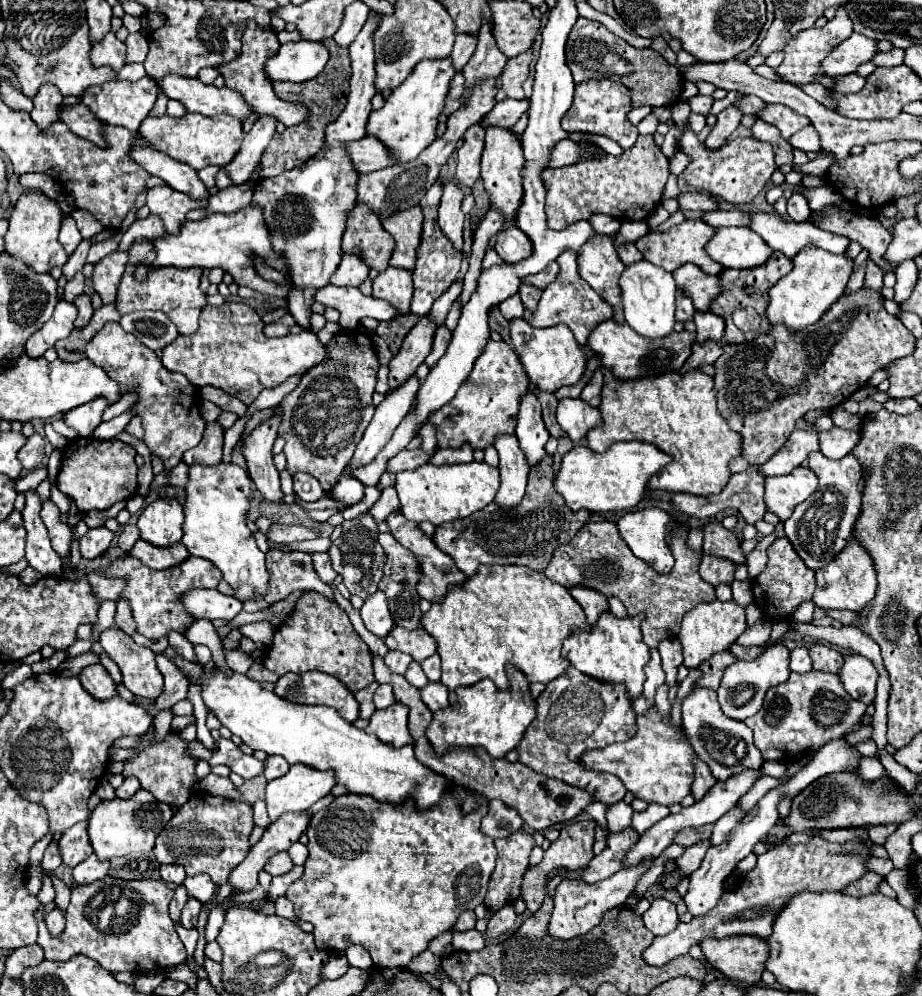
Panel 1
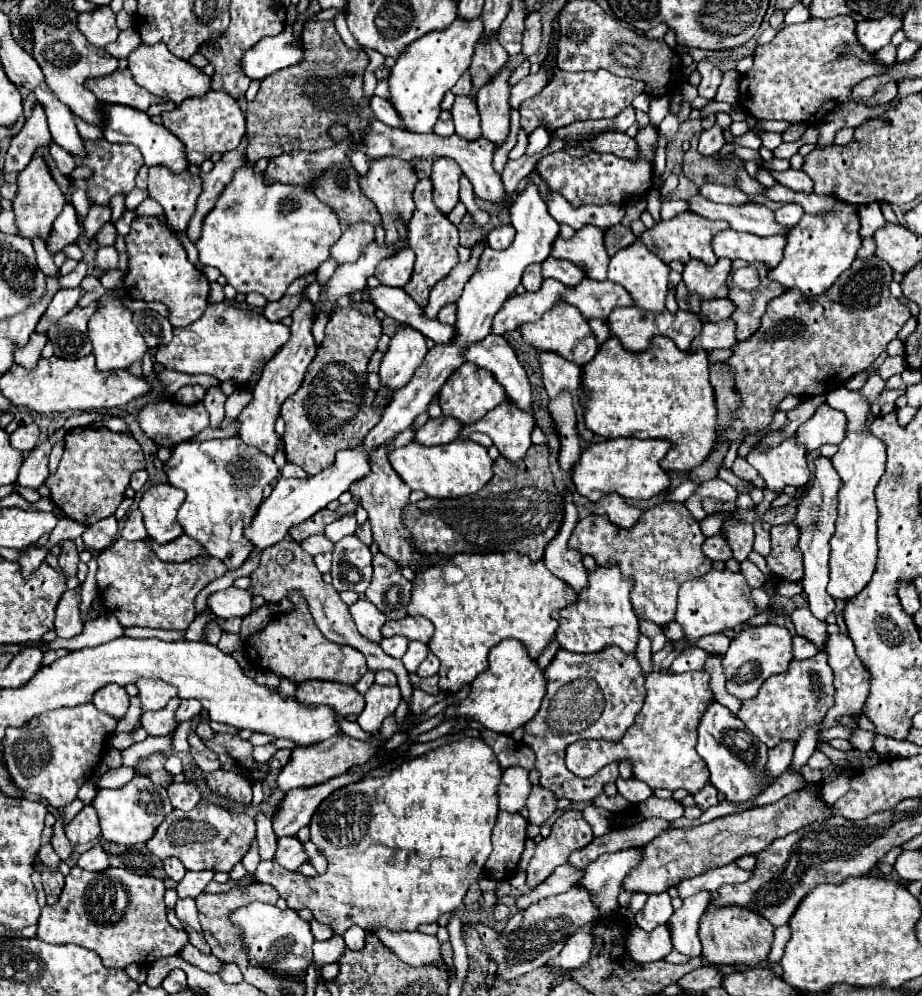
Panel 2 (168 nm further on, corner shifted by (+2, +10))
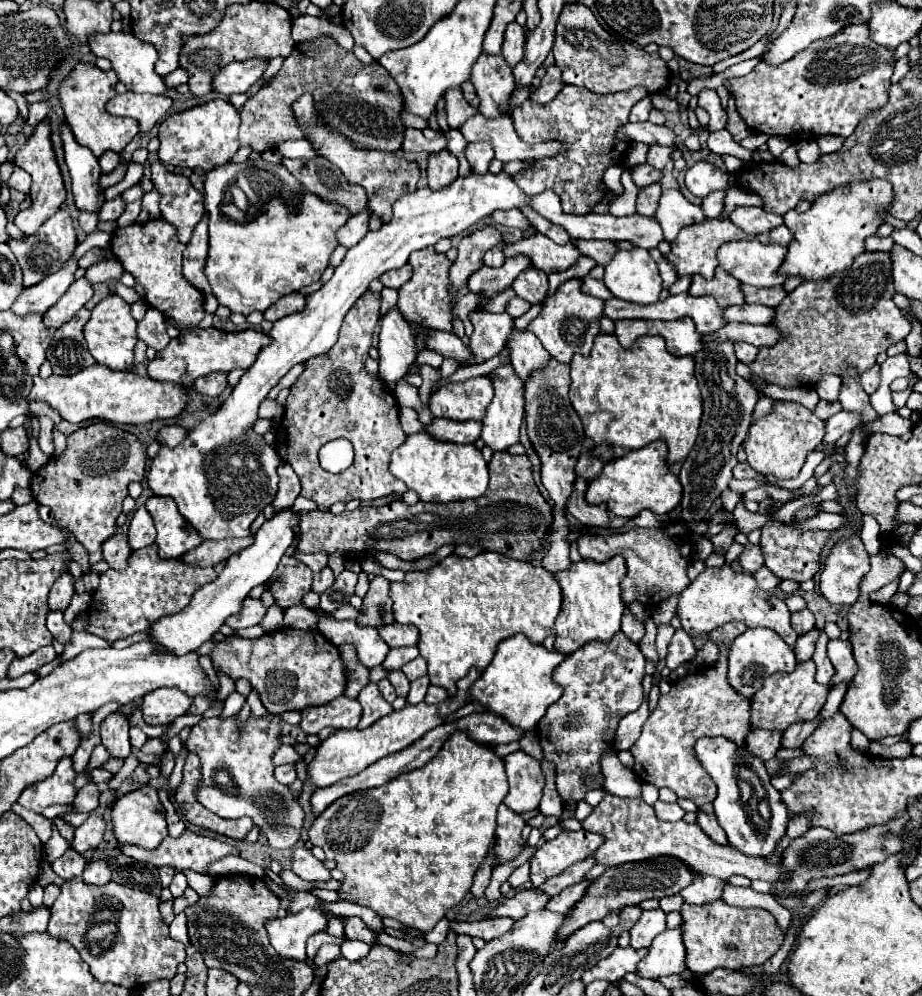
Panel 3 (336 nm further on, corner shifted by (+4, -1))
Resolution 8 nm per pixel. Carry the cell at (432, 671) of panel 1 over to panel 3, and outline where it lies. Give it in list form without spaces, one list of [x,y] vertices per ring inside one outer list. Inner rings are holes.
[[[424,675],[424,677],[416,679],[416,681],[412,681],[410,693],[408,693],[408,703],[412,703],[412,705],[420,703],[420,701],[424,699],[424,695],[426,695],[426,689],[428,689],[428,685],[430,685],[430,679],[428,679],[428,675]]]

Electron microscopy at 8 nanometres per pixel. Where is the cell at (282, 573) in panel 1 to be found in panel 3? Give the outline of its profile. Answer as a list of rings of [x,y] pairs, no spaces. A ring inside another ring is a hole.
[[[282,557],[276,573],[264,583],[264,587],[274,595],[276,605],[288,609],[292,605],[302,605],[302,597],[312,591],[312,569],[298,561],[296,557]]]

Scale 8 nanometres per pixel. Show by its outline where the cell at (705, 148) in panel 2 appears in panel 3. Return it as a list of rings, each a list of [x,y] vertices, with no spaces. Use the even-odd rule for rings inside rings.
[[[698,161],[686,171],[686,187],[696,197],[706,197],[712,191],[728,187],[728,175],[724,175],[710,161]]]

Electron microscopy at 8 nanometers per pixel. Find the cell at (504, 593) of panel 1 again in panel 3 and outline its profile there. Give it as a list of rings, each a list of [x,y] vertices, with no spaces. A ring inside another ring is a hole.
[[[490,551],[472,559],[448,555],[432,569],[406,573],[404,583],[392,583],[390,589],[396,621],[418,627],[418,649],[420,655],[428,661],[430,683],[446,689],[448,695],[456,693],[458,679],[466,677],[470,669],[478,669],[482,673],[492,661],[498,643],[510,639],[512,635],[524,633],[532,643],[542,643],[548,635],[554,633],[554,621],[562,607],[562,589],[554,575],[548,575],[548,571],[544,571],[538,563],[524,563]]]

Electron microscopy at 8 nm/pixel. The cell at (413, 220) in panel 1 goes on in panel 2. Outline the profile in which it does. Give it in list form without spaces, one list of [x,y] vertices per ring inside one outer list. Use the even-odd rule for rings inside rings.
[[[378,158],[378,160],[368,160],[368,172],[366,176],[360,176],[360,188],[362,192],[376,204],[380,216],[382,216],[382,228],[386,230],[386,242],[396,242],[398,240],[398,218],[402,218],[402,222],[410,222],[412,214],[414,214],[414,200],[412,200],[412,192],[414,186],[418,182],[416,172],[412,170],[412,164],[402,160],[402,158]]]

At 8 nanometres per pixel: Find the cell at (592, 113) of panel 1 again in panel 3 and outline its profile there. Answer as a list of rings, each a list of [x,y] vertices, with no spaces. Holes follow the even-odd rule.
[[[564,85],[564,89],[554,97],[552,103],[538,105],[526,99],[512,113],[512,121],[518,137],[524,143],[558,139],[558,141],[566,141],[570,149],[568,153],[556,155],[552,159],[532,161],[530,169],[524,169],[514,177],[518,187],[524,189],[528,195],[536,195],[544,189],[552,189],[560,195],[564,213],[574,213],[574,215],[588,213],[592,205],[596,205],[596,201],[604,197],[600,185],[602,175],[610,165],[614,165],[616,157],[620,155],[620,145],[614,139],[614,133],[620,125],[628,121],[628,113],[632,105],[646,95],[648,91],[644,87],[634,87],[610,95],[596,95],[576,85]]]

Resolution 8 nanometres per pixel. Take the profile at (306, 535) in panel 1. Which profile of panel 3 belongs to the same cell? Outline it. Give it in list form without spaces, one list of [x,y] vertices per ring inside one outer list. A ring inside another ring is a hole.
[[[494,453],[490,463],[490,487],[484,497],[478,497],[476,501],[454,501],[452,505],[428,505],[424,501],[416,505],[406,505],[404,501],[392,501],[390,505],[384,505],[380,509],[376,507],[360,507],[356,511],[344,511],[340,515],[332,515],[326,509],[306,511],[302,513],[300,523],[300,541],[296,545],[296,553],[318,553],[318,551],[342,551],[344,557],[356,553],[364,555],[370,547],[378,551],[386,551],[392,555],[398,555],[404,561],[416,561],[442,545],[470,545],[470,547],[482,547],[484,551],[498,551],[504,555],[510,555],[520,561],[530,561],[530,555],[542,547],[542,541],[554,521],[552,507],[548,501],[540,495],[534,477],[532,477],[532,463],[528,455],[510,455],[510,453]]]

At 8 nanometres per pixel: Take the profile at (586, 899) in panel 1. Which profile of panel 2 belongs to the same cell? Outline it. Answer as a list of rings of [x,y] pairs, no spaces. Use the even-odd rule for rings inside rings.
[[[578,886],[570,888],[564,894],[542,898],[540,902],[528,906],[522,916],[522,924],[508,936],[504,932],[492,932],[490,928],[476,926],[482,944],[486,946],[486,954],[492,962],[496,962],[496,976],[500,980],[512,980],[520,978],[538,966],[544,966],[548,958],[558,954],[562,946],[566,944],[566,938],[578,930],[578,926],[584,926],[586,922],[592,922],[598,916],[598,908],[586,898],[586,890],[578,890]]]

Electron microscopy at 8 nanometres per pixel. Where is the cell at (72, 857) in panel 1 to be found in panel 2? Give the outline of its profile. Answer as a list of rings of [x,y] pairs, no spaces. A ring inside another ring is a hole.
[[[84,806],[76,814],[76,818],[66,826],[66,836],[74,846],[92,842],[94,838],[98,838],[98,834],[100,834],[100,822],[94,806]]]

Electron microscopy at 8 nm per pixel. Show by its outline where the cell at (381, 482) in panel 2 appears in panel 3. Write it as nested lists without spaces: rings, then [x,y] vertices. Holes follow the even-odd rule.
[[[366,291],[348,311],[336,345],[328,353],[306,361],[306,371],[290,387],[286,411],[276,429],[274,447],[276,447],[278,455],[282,457],[282,461],[292,465],[292,469],[300,477],[302,497],[314,501],[322,509],[330,509],[334,503],[348,503],[352,499],[370,501],[370,499],[380,499],[386,495],[402,497],[408,489],[402,481],[398,481],[388,471],[392,451],[398,449],[400,443],[404,443],[404,439],[406,439],[406,435],[400,427],[400,419],[398,419],[398,403],[396,403],[392,391],[388,389],[388,385],[384,381],[372,379],[364,369],[364,363],[368,359],[368,349],[372,345],[372,333],[374,333],[374,327],[378,325],[378,321],[380,321],[380,293]],[[338,437],[344,437],[354,445],[354,463],[342,473],[328,473],[318,463],[318,451],[324,443],[338,439]]]

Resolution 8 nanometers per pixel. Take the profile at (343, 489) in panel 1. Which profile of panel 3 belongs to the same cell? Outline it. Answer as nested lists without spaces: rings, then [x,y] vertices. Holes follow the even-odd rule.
[[[398,309],[388,311],[388,315],[382,317],[380,325],[380,377],[386,383],[396,383],[408,373],[410,365],[418,357],[416,337]]]

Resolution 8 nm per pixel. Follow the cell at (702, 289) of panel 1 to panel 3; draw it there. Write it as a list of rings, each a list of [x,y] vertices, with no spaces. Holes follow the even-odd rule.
[[[716,269],[716,275],[708,281],[700,275],[692,277],[692,285],[688,289],[690,295],[710,295],[718,301],[718,305],[730,307],[730,305],[740,305],[744,303],[744,295],[740,291],[740,281],[734,279],[730,273],[726,273],[724,269]]]

